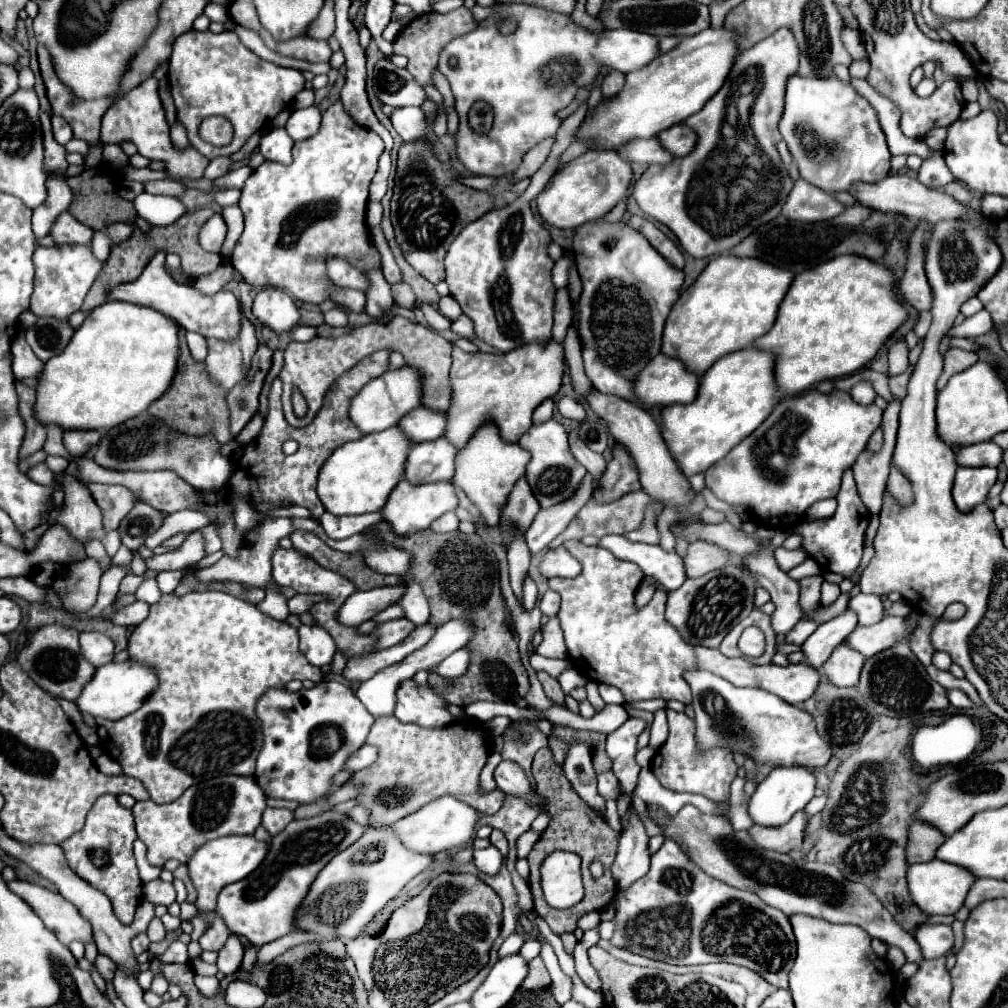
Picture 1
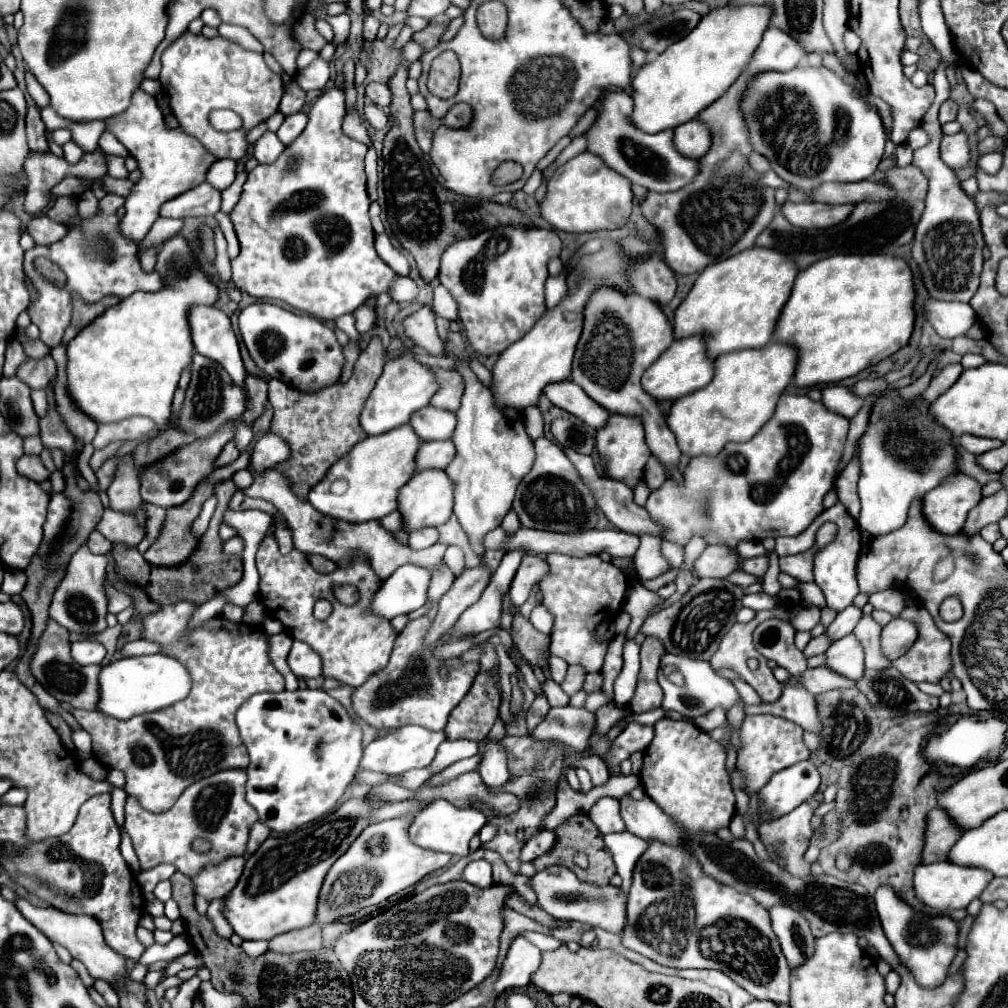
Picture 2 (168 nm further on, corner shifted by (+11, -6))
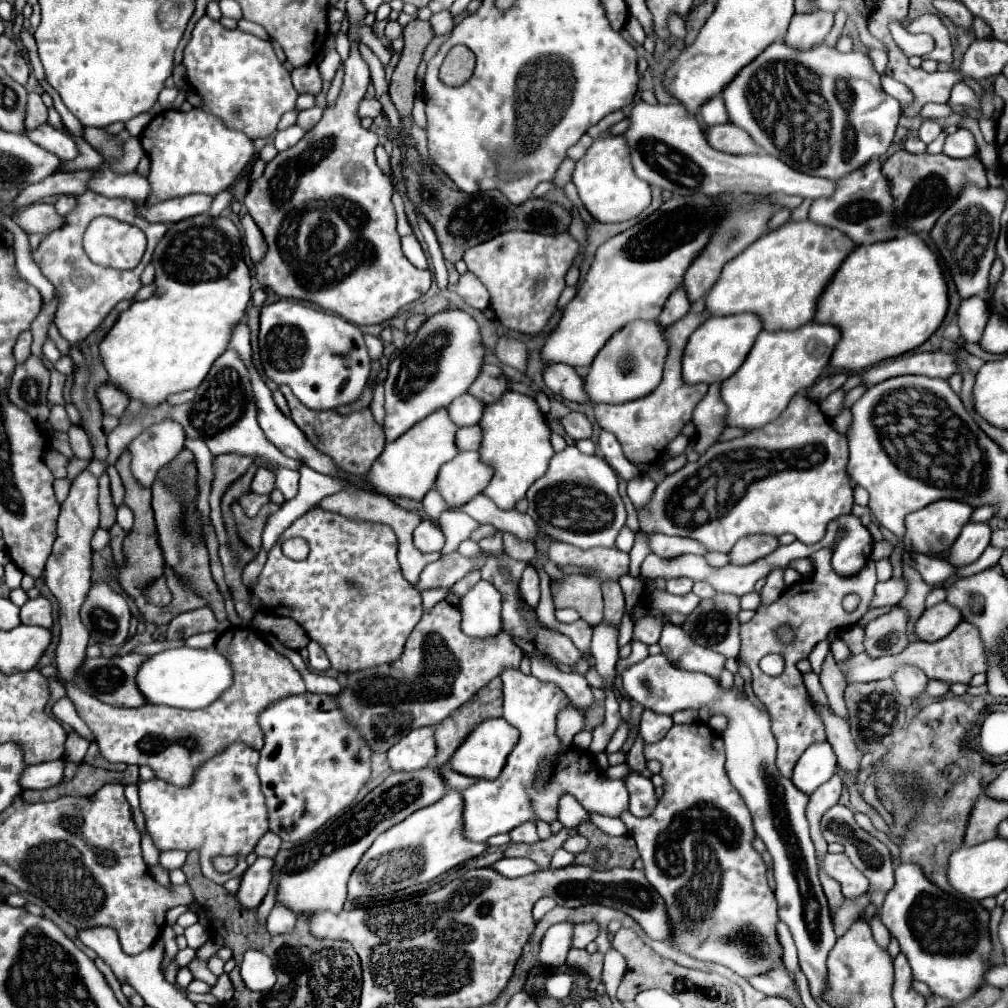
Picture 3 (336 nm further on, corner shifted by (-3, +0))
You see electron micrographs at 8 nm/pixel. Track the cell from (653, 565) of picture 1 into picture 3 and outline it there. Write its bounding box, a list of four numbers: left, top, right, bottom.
[667,578,693,594]

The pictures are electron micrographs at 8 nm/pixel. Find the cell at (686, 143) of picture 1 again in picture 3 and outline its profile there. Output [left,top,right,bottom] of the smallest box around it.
[705,122,761,154]

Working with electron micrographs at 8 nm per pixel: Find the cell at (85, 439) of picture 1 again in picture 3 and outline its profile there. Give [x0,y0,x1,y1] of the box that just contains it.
[99,384,129,418]

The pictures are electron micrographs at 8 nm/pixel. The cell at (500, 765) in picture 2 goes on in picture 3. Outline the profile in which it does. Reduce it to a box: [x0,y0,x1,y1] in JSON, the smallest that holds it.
[449,718,519,778]

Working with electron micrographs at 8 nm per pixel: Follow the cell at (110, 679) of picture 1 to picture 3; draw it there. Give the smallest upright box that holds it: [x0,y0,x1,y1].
[137,646,233,710]

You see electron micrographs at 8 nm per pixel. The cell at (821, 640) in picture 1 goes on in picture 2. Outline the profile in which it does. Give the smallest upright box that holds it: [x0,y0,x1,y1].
[825,606,861,642]

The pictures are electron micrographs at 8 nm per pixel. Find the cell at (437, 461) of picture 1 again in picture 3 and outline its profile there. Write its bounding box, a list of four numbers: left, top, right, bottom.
[459,424,483,450]

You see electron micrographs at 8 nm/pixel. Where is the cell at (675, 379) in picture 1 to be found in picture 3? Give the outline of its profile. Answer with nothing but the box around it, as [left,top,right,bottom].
[683,312,763,384]

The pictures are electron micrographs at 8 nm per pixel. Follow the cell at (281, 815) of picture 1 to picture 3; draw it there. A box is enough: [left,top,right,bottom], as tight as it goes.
[255,832,281,858]

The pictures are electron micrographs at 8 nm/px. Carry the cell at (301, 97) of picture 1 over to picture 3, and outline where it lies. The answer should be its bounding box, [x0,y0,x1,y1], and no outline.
[291,62,321,94]

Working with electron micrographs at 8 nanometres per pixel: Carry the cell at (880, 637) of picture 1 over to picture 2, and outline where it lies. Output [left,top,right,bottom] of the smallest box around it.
[881,618,917,662]

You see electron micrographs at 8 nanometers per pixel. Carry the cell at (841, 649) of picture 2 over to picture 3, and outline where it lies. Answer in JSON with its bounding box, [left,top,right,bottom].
[865,604,909,658]

